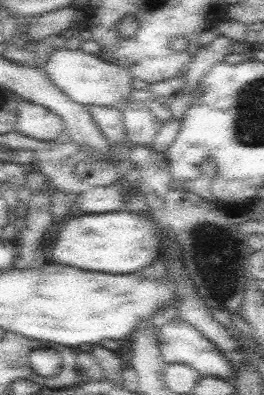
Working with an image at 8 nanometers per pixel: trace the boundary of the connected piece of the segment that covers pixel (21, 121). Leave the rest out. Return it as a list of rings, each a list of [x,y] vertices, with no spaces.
[[[20,100],[16,131],[36,140],[50,141],[65,136],[64,122],[46,106]]]

